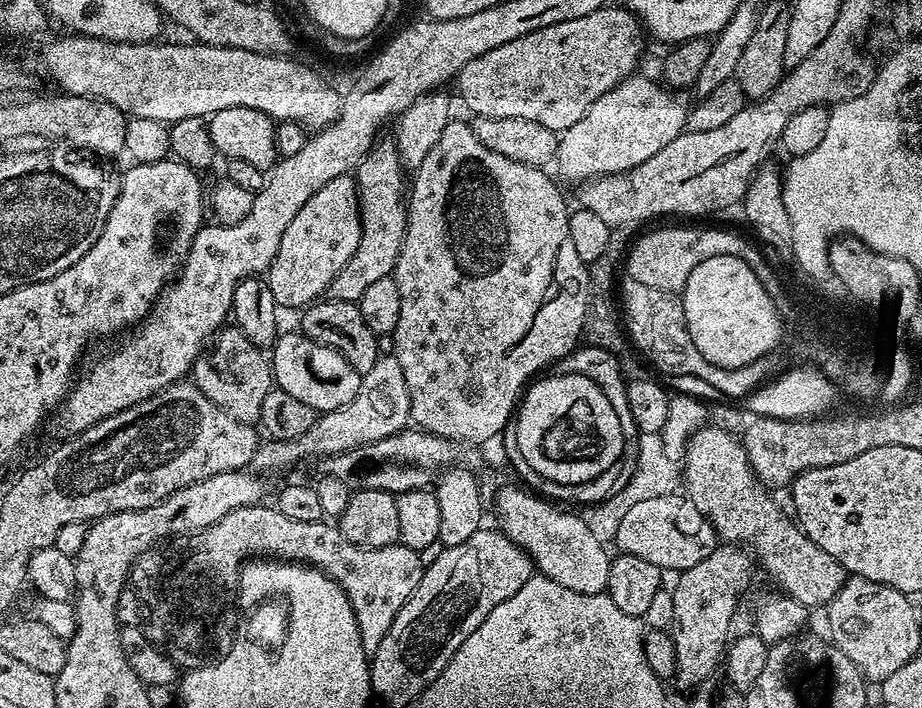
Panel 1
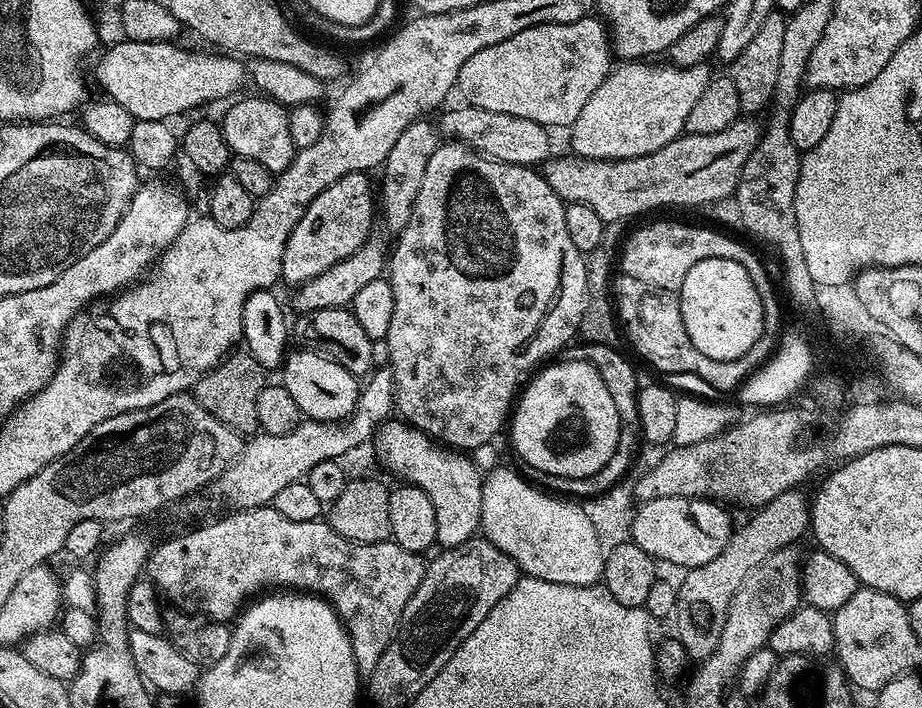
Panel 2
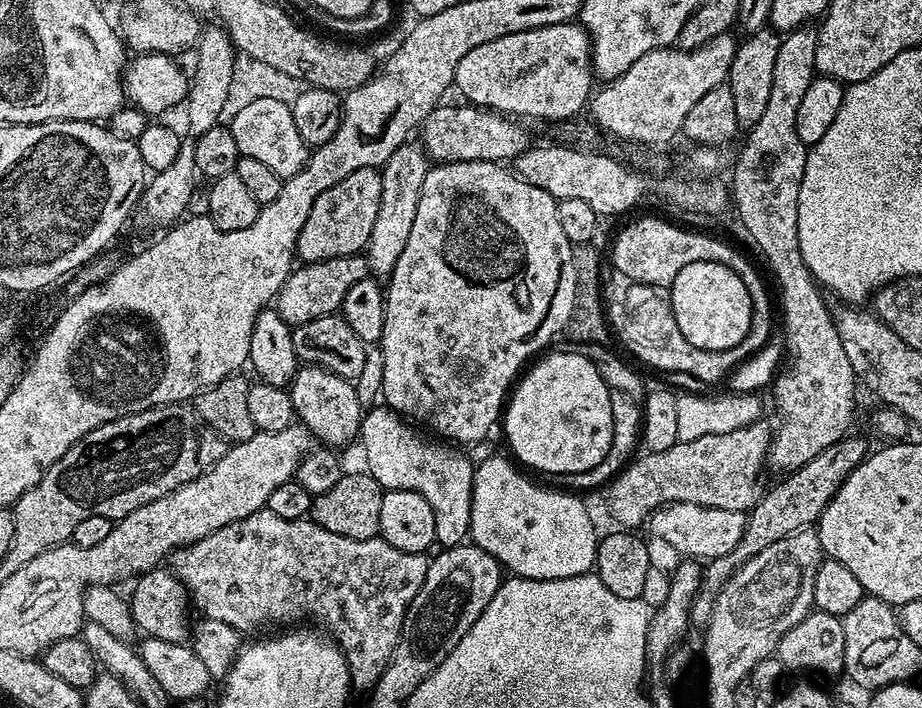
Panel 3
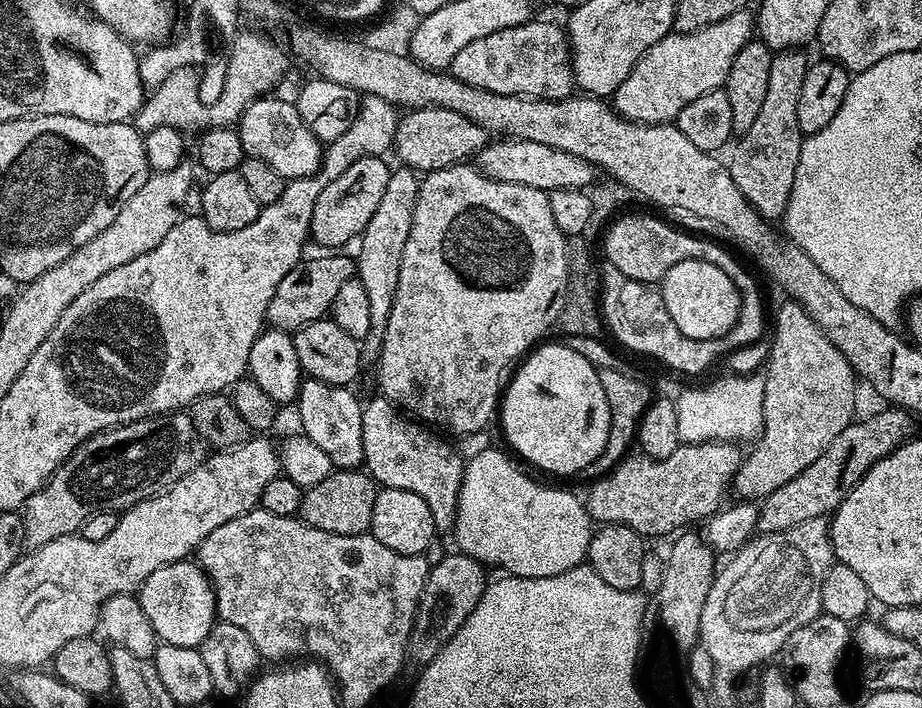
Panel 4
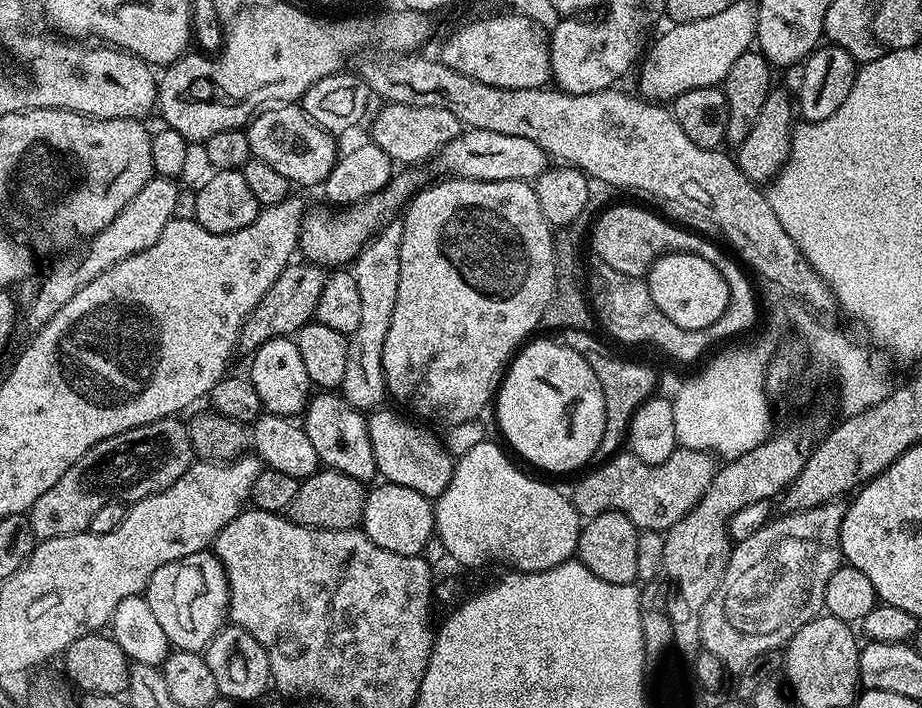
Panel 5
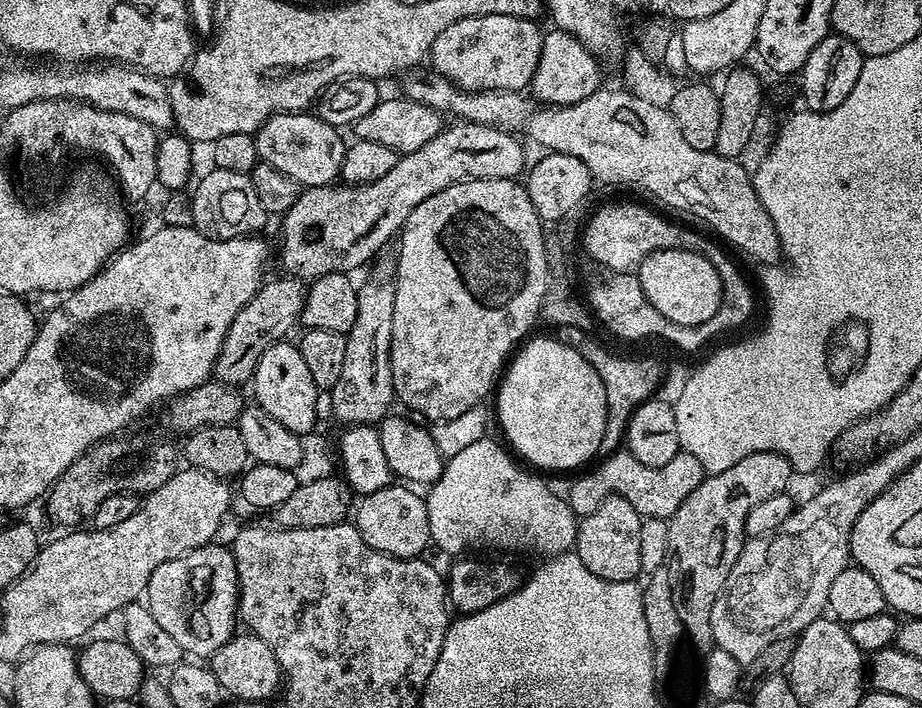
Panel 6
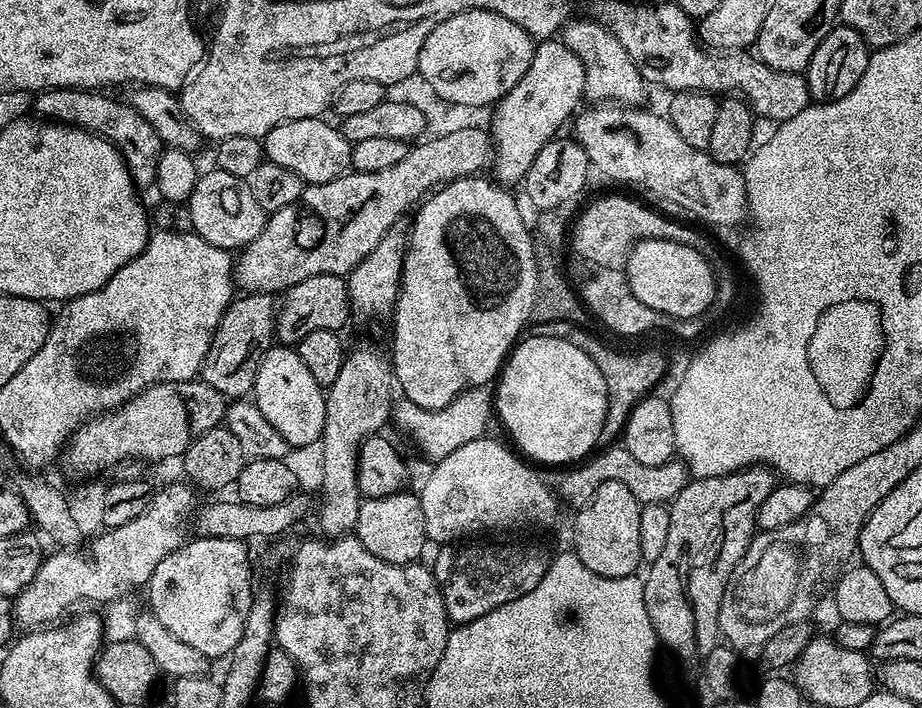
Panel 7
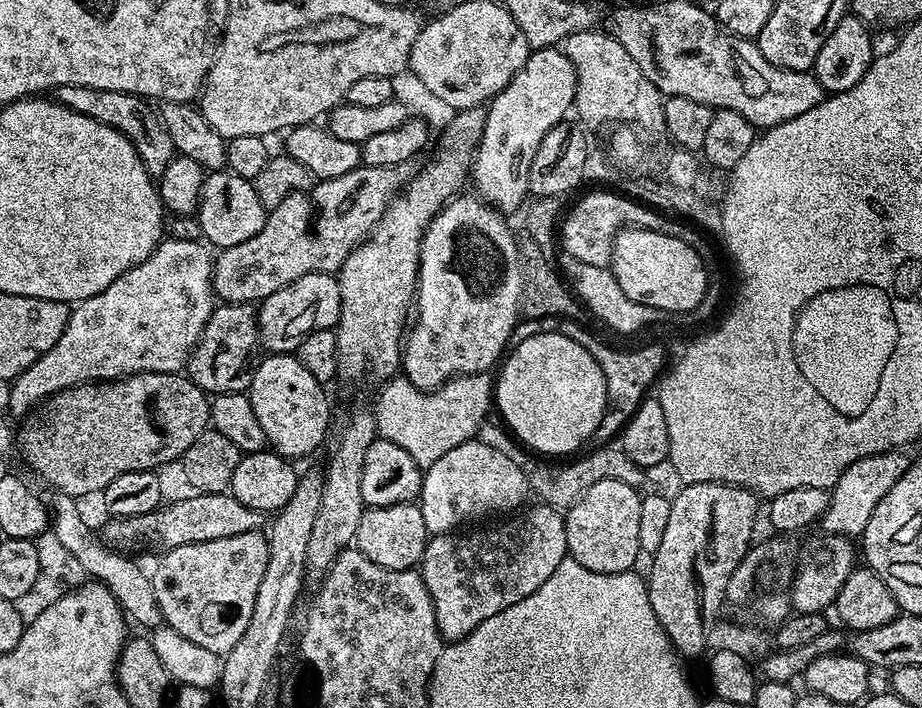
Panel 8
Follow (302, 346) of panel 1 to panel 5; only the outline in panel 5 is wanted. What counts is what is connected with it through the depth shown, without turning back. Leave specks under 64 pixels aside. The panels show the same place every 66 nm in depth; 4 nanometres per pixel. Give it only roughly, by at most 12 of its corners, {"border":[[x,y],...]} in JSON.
{"border":[[317,391],[302,416],[323,467],[372,482],[365,413]]}

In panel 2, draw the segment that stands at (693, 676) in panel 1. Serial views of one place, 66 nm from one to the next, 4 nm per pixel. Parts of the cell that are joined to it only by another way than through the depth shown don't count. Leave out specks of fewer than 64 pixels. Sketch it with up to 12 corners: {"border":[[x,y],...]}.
{"border":[[801,489],[757,509],[677,585],[676,638],[703,662],[729,603],[772,552],[811,527]]}

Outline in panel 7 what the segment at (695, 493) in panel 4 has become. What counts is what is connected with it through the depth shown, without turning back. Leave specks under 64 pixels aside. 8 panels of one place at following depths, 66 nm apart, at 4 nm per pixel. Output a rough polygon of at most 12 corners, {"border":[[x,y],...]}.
{"border":[[608,446],[569,467],[559,499],[589,504],[622,482],[643,506],[667,505],[690,481],[679,459],[642,466]]}

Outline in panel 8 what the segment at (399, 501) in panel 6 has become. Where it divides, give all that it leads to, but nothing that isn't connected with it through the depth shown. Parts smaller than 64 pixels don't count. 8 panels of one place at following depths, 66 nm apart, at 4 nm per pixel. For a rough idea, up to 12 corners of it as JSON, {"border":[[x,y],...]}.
{"border":[[419,503],[365,507],[354,548],[369,565],[419,565]]}

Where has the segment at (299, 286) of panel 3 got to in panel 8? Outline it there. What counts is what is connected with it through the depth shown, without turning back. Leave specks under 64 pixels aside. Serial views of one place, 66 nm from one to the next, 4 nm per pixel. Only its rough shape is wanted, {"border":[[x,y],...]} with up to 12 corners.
{"border":[[217,303],[186,375],[247,393],[261,351],[257,309]]}

